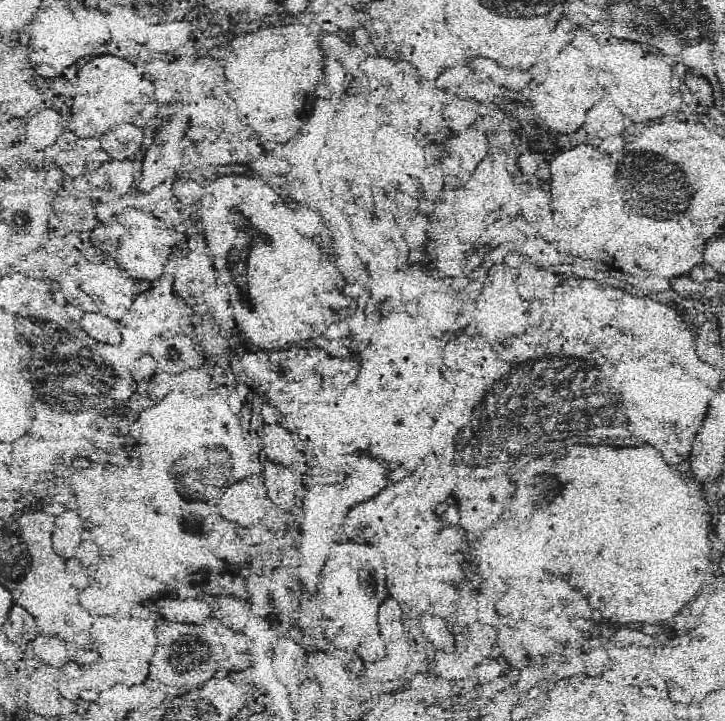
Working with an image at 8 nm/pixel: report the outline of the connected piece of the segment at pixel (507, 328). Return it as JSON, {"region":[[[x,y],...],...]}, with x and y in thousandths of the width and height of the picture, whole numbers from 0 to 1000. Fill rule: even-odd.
{"region":[[[680,368],[674,376],[674,387],[666,395],[666,404],[658,415],[655,426],[655,454],[661,462],[680,479],[688,479],[705,467],[721,465],[727,459],[727,437],[724,426],[719,420],[719,412],[713,409],[708,379],[697,368]]]}

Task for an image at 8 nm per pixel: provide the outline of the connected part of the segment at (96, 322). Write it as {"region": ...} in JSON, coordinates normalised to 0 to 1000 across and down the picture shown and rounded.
{"region":[[[131,434],[131,437],[114,437],[114,442],[109,445],[109,454],[128,467],[134,476],[145,476],[145,479],[164,479],[167,476],[167,465],[159,454],[156,445],[150,445],[145,437]]]}

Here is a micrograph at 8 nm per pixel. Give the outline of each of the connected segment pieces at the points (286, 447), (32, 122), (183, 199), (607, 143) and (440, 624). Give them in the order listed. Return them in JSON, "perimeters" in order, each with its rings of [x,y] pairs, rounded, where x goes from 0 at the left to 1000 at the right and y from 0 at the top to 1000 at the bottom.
{"perimeters":[[[[385,589],[366,592],[366,623],[368,637],[385,645],[404,645],[412,634],[412,626],[404,614],[404,603]]],[[[76,151],[48,154],[37,165],[34,193],[43,198],[46,207],[62,209],[81,193],[87,171],[90,171],[90,165]]],[[[247,248],[239,259],[239,270],[255,287],[266,287],[266,284],[272,287],[277,282],[277,259],[274,259],[272,251]]],[[[851,187],[851,190],[843,190],[843,193],[829,196],[829,209],[832,212],[851,212],[859,204],[862,204],[862,187]]],[[[583,853],[581,872],[583,872],[586,886],[592,889],[592,895],[600,903],[606,903],[606,906],[622,906],[625,903],[628,889],[625,889],[622,875],[617,875],[611,859],[603,859],[603,856],[594,856],[594,853]]]]}

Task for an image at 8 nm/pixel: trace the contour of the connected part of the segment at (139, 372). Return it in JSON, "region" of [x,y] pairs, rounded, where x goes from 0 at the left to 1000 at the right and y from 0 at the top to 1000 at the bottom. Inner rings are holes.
{"region":[[[197,492],[197,495],[192,495],[192,498],[186,501],[186,506],[183,506],[183,526],[186,526],[186,528],[203,528],[203,526],[208,526],[217,515],[219,515],[219,509],[217,509],[217,503],[211,501],[211,495]]]}

